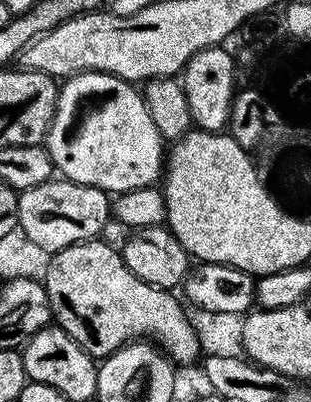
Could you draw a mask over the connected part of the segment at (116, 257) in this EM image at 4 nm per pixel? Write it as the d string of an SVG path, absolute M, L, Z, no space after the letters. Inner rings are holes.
M100 237L54 252L41 282L47 290L54 322L96 360L102 361L127 344L143 340L158 344L175 365L200 358L197 333L190 314L183 312L184 304L179 304L171 291L141 281L125 265L122 254Z

